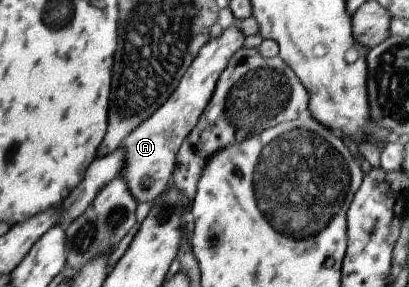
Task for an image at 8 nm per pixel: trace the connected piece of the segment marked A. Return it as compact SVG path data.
M231 25L221 33L220 38L209 39L198 50L168 99L122 140L123 164L117 177L126 184L137 204L143 201L151 202L165 189L168 178L172 175L180 144L196 125L216 87L220 72L226 67L229 57L242 47L244 38L238 27Z

